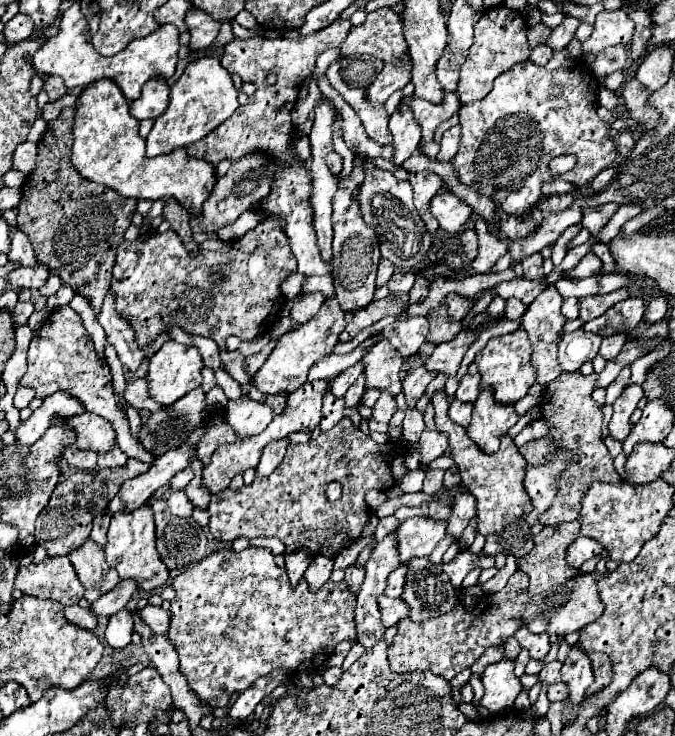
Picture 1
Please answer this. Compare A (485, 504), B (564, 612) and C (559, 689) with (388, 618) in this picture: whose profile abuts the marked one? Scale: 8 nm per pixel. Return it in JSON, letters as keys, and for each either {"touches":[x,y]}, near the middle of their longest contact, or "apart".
{"A":"apart","B":{"touches":[401,619]},"C":"apart"}

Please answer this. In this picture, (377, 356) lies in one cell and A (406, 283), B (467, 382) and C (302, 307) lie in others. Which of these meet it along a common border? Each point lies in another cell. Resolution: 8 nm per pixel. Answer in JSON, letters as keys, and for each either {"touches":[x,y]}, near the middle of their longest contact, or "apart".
{"A":"apart","B":"apart","C":"apart"}

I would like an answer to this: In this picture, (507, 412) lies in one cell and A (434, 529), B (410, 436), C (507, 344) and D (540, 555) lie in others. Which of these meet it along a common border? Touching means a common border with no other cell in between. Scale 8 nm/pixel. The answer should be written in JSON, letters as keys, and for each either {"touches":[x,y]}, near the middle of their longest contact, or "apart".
{"A":"apart","B":"apart","C":{"touches":[495,397]},"D":"apart"}

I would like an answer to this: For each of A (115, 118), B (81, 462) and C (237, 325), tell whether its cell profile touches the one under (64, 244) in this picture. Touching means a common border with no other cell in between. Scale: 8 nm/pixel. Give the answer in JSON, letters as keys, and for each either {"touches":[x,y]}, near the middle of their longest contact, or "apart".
{"A":{"touches":[81,173]},"B":"apart","C":{"touches":[114,264]}}

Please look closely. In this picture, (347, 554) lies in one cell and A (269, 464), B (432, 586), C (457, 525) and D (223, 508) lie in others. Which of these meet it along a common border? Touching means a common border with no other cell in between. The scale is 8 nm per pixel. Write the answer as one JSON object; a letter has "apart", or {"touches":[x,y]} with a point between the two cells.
{"A":"apart","B":"apart","C":"apart","D":{"touches":[346,546]}}

